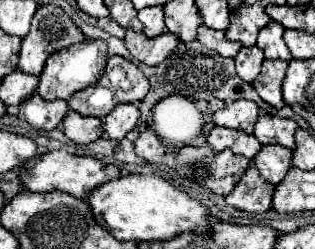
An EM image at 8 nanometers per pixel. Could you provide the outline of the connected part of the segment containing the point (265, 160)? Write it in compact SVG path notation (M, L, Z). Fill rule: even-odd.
M263 145L253 159L253 165L259 169L263 179L277 185L291 167L291 149L283 145Z

